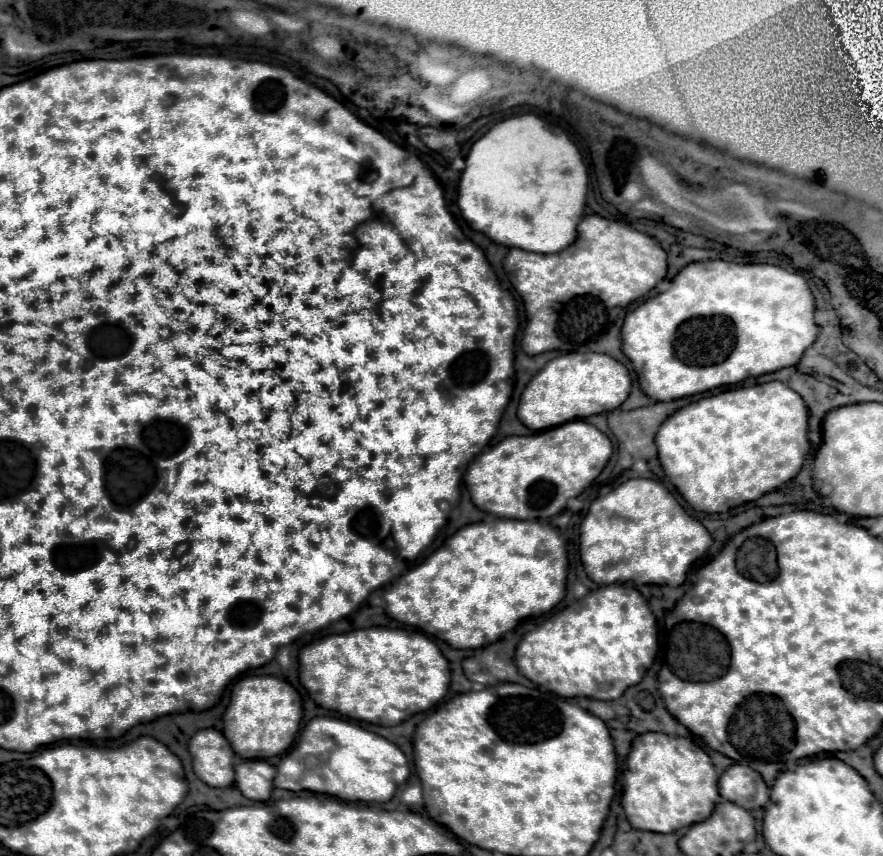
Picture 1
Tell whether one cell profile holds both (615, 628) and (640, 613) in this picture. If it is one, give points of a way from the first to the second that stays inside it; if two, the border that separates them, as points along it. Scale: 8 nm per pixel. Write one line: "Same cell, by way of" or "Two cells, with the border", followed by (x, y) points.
Same cell, by way of (638, 624), (638, 613)

